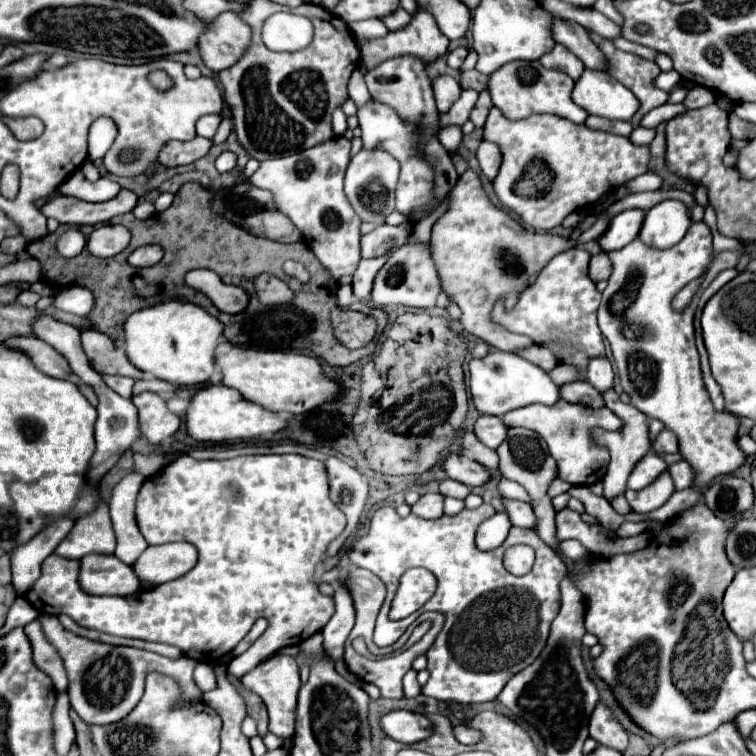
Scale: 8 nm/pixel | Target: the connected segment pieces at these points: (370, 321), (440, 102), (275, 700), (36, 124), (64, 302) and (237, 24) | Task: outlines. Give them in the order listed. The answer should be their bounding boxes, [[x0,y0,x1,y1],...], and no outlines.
[[332,307,376,349],[432,75,462,113],[242,654,301,737],[4,117,44,141],[53,287,94,317],[198,11,250,73]]

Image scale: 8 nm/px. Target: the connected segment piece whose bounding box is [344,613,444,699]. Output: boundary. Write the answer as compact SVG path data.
M422 613L416 619L416 625L422 621L432 621L430 631L416 643L412 645L408 651L404 651L402 657L394 657L394 661L370 661L366 657L356 653L352 647L352 641L346 641L344 648L344 661L346 667L350 669L350 673L354 673L358 679L366 681L366 683L374 683L380 691L382 697L388 699L402 699L404 697L404 689L402 689L402 677L404 673L410 669L410 663L416 655L426 653L428 647L434 643L436 635L442 629L444 623L444 615L442 613Z

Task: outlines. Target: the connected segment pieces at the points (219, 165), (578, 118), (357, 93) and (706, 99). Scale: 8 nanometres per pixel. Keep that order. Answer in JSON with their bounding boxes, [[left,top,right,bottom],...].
[[216,151,236,173],[488,61,588,123],[348,69,370,107],[682,87,716,109]]

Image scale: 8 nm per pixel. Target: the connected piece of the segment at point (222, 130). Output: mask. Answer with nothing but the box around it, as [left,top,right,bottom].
[214,117,232,143]

